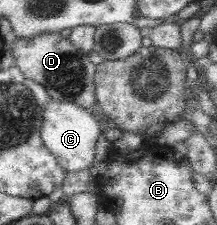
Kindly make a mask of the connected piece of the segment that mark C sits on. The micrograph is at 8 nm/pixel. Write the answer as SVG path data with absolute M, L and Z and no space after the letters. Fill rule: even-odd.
M51 99L45 106L43 117L43 142L59 160L60 167L68 173L88 170L96 158L96 146L103 133L100 123L94 118L94 112L90 113L88 108L73 102Z

